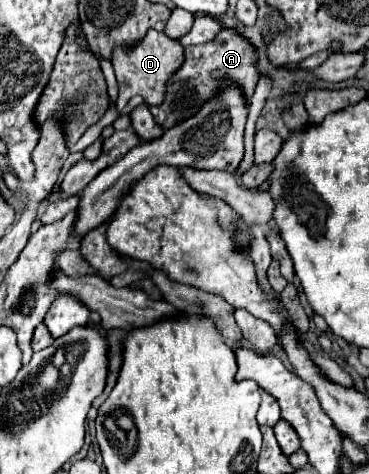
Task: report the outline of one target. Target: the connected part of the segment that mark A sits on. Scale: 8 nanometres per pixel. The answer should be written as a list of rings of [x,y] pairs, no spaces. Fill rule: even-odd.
[[[225,29],[217,35],[215,41],[193,45],[193,47],[185,49],[185,63],[169,79],[163,105],[149,107],[149,111],[155,115],[155,121],[163,129],[169,129],[169,127],[181,123],[183,119],[189,119],[191,115],[195,115],[195,111],[199,111],[203,107],[203,103],[215,95],[215,91],[219,91],[221,87],[225,87],[231,81],[243,85],[245,99],[249,101],[255,91],[255,85],[259,81],[259,73],[255,69],[253,45],[245,37],[237,35],[233,29]]]

